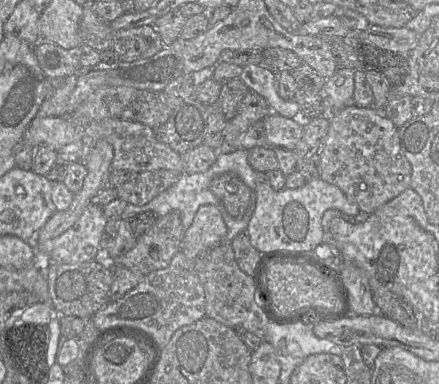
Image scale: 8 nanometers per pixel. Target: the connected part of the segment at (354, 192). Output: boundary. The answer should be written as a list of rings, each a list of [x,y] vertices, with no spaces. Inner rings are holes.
[[[355,105],[340,110],[330,120],[325,146],[318,162],[319,177],[337,186],[359,207],[360,212],[372,214],[378,208],[408,189],[411,184],[412,168],[405,157],[398,136],[398,128],[383,112],[375,108],[359,108]]]

